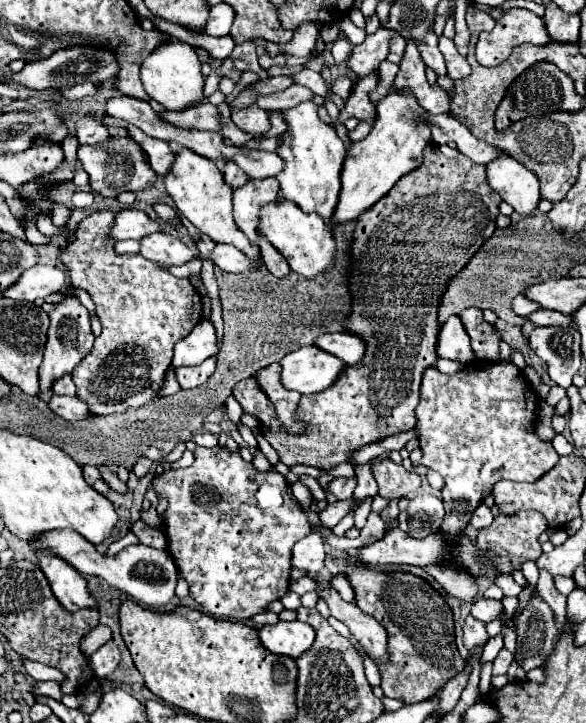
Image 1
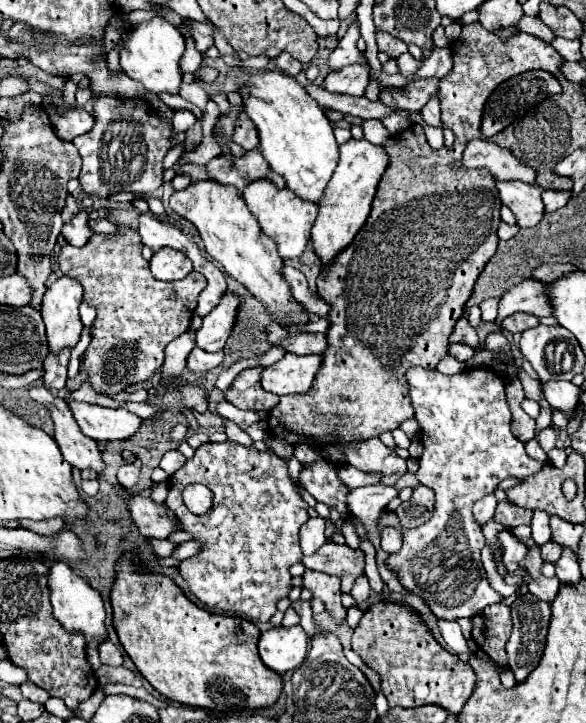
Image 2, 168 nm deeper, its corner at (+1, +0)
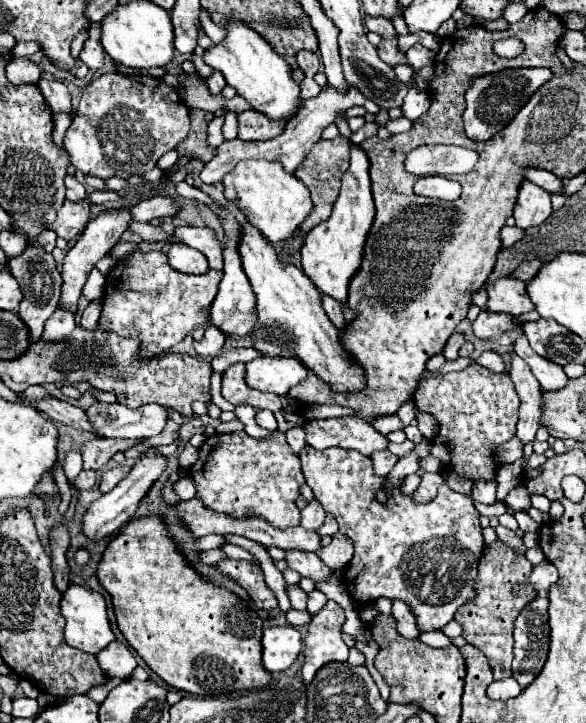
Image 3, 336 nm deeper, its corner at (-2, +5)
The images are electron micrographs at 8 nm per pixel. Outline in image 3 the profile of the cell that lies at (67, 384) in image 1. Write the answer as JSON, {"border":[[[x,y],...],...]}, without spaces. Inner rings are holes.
{"border":[[[57,308],[45,324],[43,340],[61,342],[71,336],[73,328],[75,328],[75,312],[65,312],[65,308]]]}

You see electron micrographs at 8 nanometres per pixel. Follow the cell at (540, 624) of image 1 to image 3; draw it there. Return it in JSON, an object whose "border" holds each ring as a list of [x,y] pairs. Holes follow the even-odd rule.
{"border":[[[547,598],[529,602],[515,620],[515,660],[513,678],[521,688],[527,688],[541,672],[549,652],[549,622]]]}

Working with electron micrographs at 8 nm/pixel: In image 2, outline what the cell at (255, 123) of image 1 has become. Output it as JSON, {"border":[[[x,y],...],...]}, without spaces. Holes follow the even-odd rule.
{"border":[[[240,113],[240,115],[238,115],[236,131],[234,131],[234,143],[242,145],[244,149],[256,149],[256,147],[258,147],[256,127],[252,125],[250,117],[246,117],[246,113]]]}

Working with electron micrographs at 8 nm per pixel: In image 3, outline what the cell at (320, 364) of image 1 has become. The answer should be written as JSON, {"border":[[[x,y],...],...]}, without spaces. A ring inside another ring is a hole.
{"border":[[[255,358],[245,364],[247,386],[279,396],[287,394],[307,374],[309,370],[297,358]]]}

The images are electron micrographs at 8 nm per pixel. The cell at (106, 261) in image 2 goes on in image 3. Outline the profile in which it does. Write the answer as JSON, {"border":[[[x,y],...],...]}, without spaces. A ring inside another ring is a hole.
{"border":[[[137,250],[125,260],[119,260],[109,276],[111,278],[105,282],[103,312],[99,324],[101,328],[119,336],[139,338],[143,344],[141,356],[149,358],[169,352],[169,348],[181,342],[189,332],[211,324],[211,318],[205,314],[205,310],[217,296],[223,272],[209,270],[201,276],[187,276],[183,272],[175,272],[163,252],[143,254]]]}

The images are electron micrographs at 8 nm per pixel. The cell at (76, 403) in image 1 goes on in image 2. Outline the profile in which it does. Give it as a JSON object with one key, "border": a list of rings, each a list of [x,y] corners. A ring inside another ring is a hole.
{"border":[[[70,395],[64,397],[82,433],[94,441],[126,439],[140,427],[140,417],[126,409],[108,409],[84,401],[74,401]]]}

